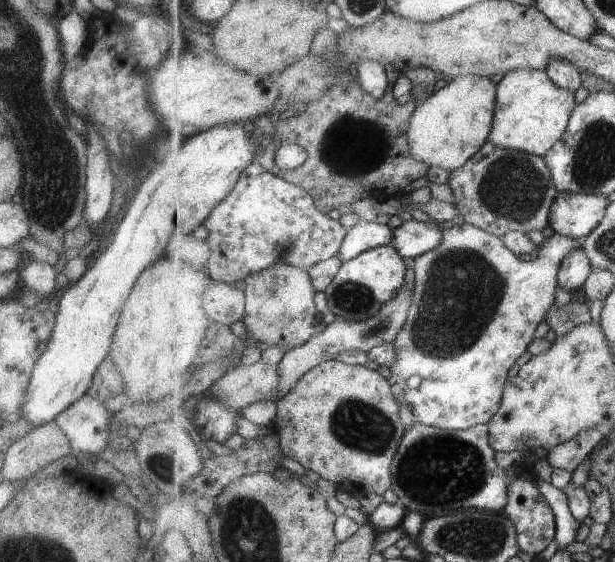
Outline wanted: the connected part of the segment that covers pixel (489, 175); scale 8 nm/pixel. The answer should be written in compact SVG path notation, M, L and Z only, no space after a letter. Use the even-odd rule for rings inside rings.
M491 140L469 162L452 172L449 184L455 191L458 200L456 206L464 220L500 237L513 231L530 234L532 230L543 231L543 228L551 226L552 206L560 193L546 157L519 149L500 147Z

